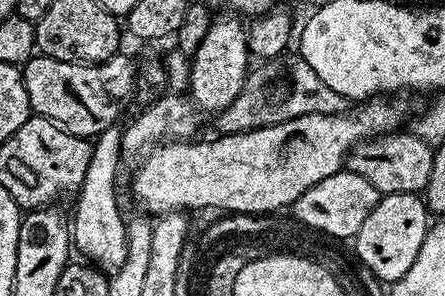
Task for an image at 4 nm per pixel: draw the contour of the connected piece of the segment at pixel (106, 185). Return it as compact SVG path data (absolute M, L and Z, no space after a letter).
M119 124L111 125L99 134L92 147L90 166L86 178L76 194L76 209L72 214L73 246L80 251L105 276L117 274L126 260L128 243L127 220L122 215L116 197L118 161L122 159L121 139L123 130Z

